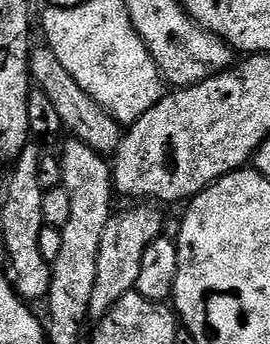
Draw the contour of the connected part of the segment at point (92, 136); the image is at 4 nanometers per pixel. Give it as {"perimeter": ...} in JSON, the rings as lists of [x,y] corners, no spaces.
{"perimeter":[[[41,44],[38,50],[36,47],[30,53],[29,77],[36,89],[47,92],[51,104],[59,112],[62,127],[66,131],[70,130],[73,133],[70,135],[76,141],[87,144],[87,148],[91,148],[99,155],[116,155],[123,137],[123,126],[117,123],[120,121],[114,115],[108,114],[95,100],[91,100],[91,96],[87,96],[87,92],[83,92],[83,88],[79,88],[75,76],[71,76],[71,72],[67,72],[67,68],[63,68],[63,64],[59,64],[59,56],[55,56],[55,52],[51,52],[48,44]]]}

